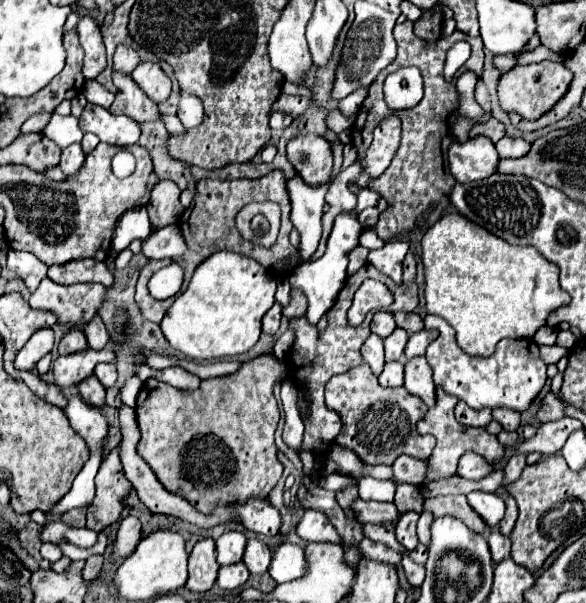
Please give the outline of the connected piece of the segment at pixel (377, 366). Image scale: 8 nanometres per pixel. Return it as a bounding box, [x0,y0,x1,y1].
[362,334,384,376]

